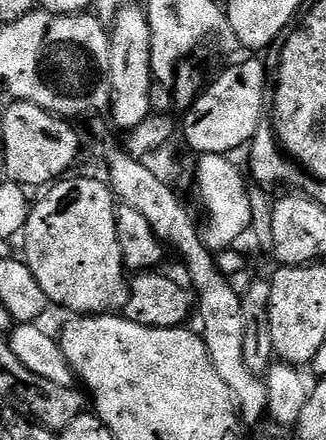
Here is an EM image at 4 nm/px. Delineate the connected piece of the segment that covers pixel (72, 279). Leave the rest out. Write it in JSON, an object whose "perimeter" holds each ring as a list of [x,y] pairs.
{"perimeter":[[[66,176],[53,183],[43,193],[47,194],[31,205],[28,224],[21,239],[21,253],[26,266],[32,268],[32,276],[36,276],[36,281],[44,291],[47,303],[54,305],[55,302],[71,310],[69,313],[74,316],[109,314],[117,302],[119,305],[123,301],[128,290],[128,274],[122,265],[120,236],[116,236],[116,199],[113,190],[101,177],[74,177]]]}

